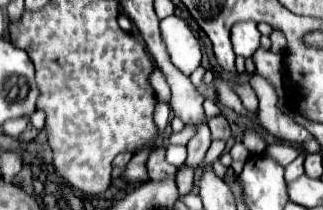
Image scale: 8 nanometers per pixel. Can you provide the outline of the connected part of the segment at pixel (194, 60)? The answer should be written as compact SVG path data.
M167 17L161 21L161 35L173 65L189 77L201 65L201 47L193 31L181 17Z

